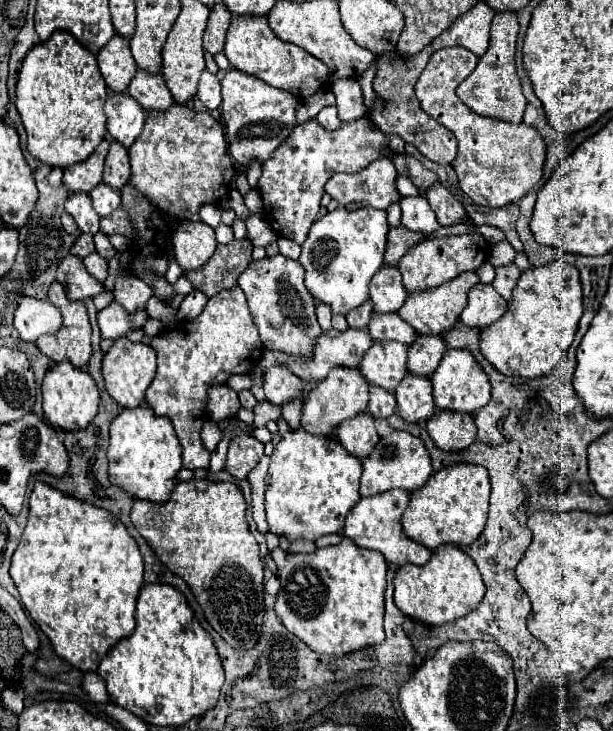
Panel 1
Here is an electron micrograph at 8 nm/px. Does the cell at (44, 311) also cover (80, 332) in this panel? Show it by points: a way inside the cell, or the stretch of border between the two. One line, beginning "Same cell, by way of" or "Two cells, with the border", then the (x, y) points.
Two cells, with the border (36, 343), (40, 336), (56, 333), (62, 327), (63, 318), (60, 309), (47, 299)

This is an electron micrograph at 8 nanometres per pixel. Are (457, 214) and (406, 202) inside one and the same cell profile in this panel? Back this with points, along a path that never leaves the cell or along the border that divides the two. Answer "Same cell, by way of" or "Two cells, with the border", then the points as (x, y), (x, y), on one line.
Two cells, with the border (424, 193), (425, 199), (430, 203), (433, 213), (436, 215), (436, 218), (438, 219), (438, 222), (441, 225)

